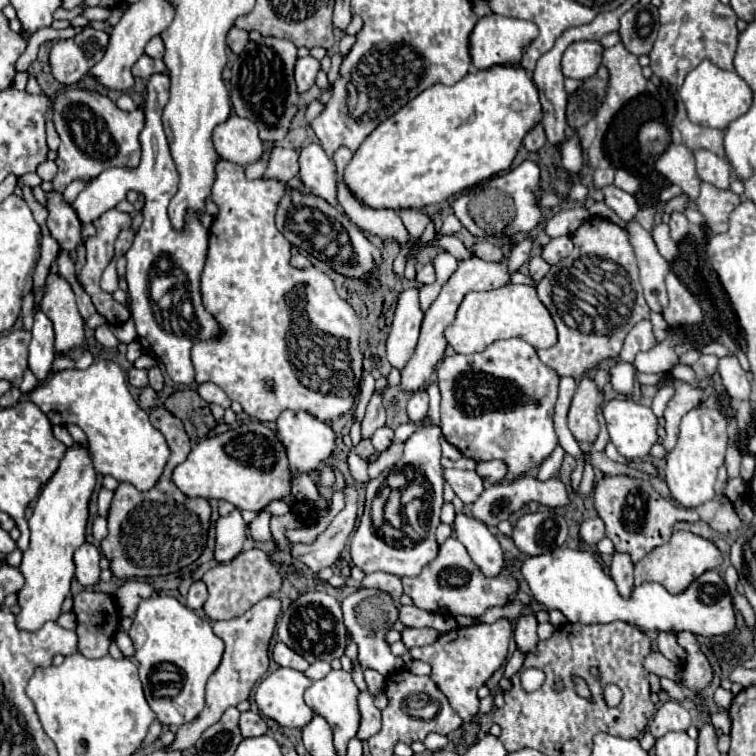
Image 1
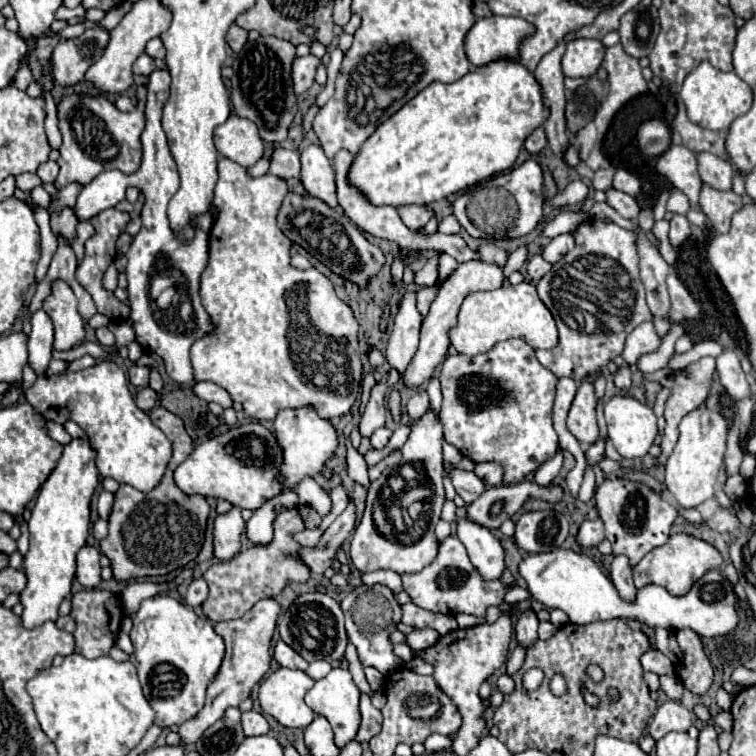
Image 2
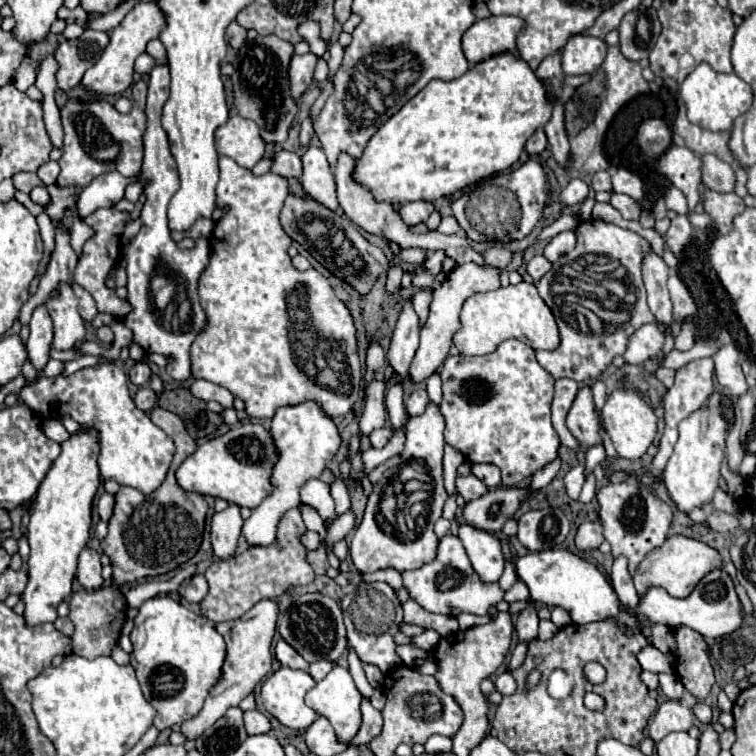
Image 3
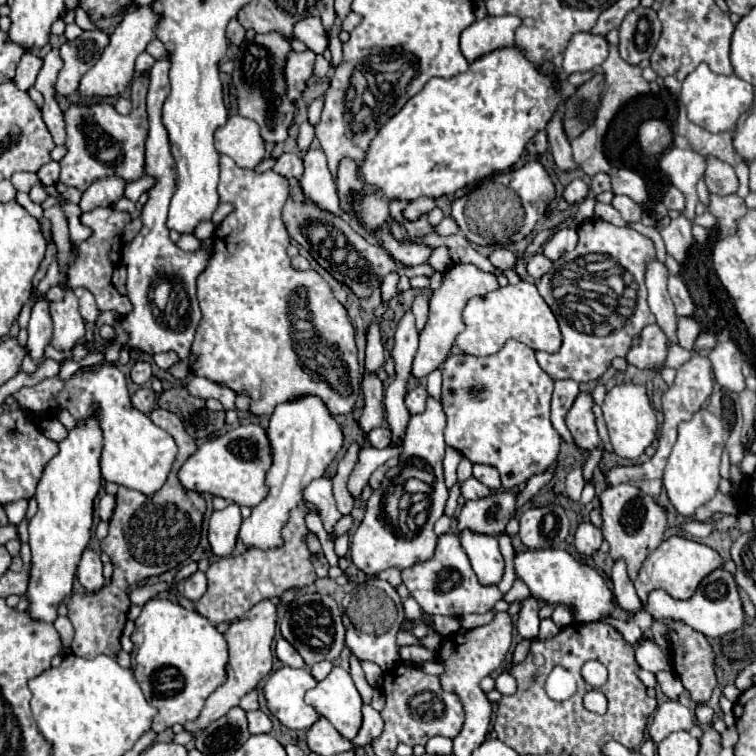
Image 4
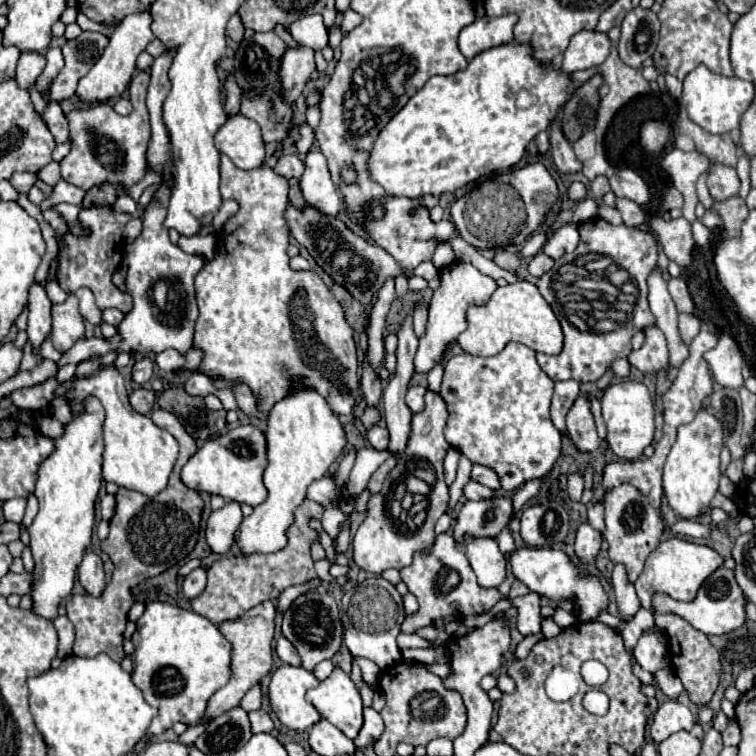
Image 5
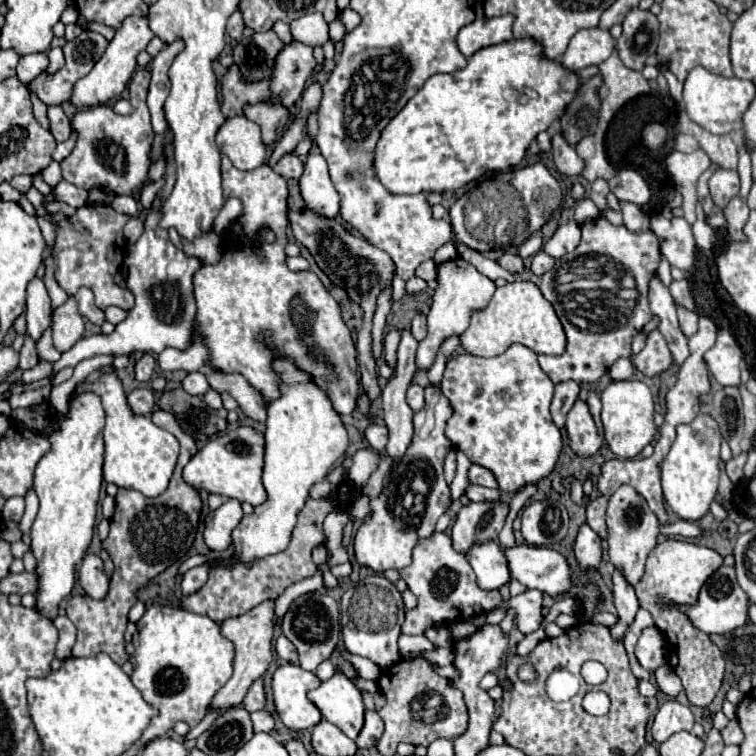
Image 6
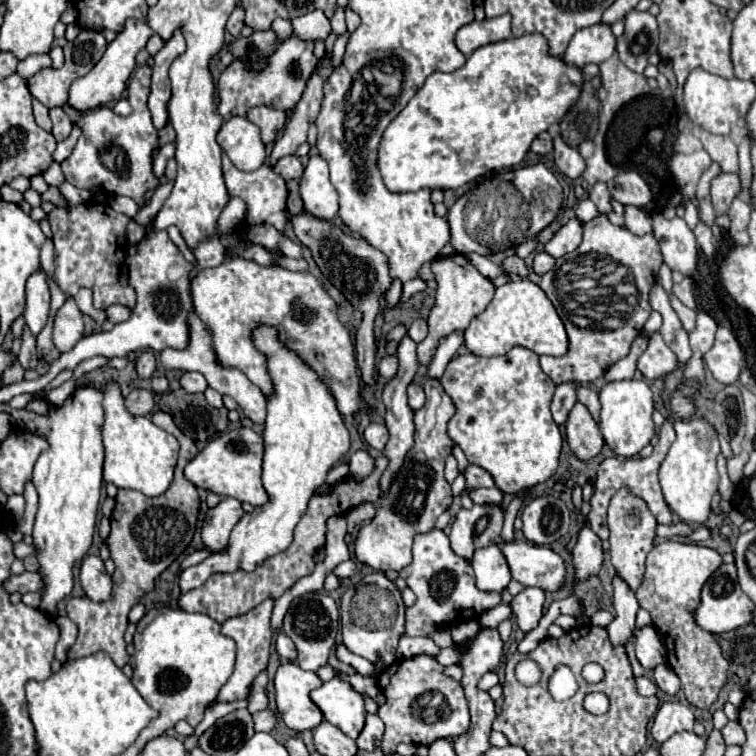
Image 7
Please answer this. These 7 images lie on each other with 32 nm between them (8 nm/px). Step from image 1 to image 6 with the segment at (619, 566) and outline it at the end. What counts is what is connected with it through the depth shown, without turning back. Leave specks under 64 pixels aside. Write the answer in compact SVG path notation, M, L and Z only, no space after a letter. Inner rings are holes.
M614 572L612 576L612 584L614 584L614 606L616 606L616 612L618 612L618 622L610 626L610 634L614 640L624 640L630 624L634 622L634 616L638 612L638 600L636 600L636 594L634 594L634 588L630 584L626 584L622 572Z

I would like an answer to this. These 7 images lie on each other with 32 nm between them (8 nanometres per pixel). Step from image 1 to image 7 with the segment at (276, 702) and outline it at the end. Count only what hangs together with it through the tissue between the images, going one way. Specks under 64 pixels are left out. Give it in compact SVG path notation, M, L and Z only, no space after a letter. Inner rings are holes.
M284 662L276 670L276 704L288 728L296 732L312 730L324 720L320 708L310 700L310 692L320 686L318 674L302 670L296 662Z

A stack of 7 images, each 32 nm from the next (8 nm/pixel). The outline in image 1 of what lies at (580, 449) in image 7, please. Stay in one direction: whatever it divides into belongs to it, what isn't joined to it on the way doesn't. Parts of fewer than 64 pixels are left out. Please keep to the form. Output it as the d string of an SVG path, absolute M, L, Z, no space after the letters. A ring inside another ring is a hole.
M584 376L578 384L578 390L572 398L572 406L568 412L568 428L574 438L582 444L592 444L598 436L598 420L596 412L602 404L602 392L596 388L590 376Z

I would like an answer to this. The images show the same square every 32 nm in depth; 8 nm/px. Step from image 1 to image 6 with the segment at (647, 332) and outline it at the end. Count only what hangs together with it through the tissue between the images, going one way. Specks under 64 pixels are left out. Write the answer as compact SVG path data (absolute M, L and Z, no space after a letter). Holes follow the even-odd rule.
M658 330L650 332L644 350L638 356L634 356L634 366L644 376L654 378L654 376L660 376L662 372L666 372L668 368L672 368L672 364L674 364L674 358L672 358L672 352L670 352L664 336Z

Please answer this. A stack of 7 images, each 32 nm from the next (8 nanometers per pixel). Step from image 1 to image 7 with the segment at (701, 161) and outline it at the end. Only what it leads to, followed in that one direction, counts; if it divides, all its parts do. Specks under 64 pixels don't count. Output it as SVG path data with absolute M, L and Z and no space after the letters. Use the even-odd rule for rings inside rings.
M722 172L712 180L712 204L714 204L716 216L728 212L728 208L730 208L732 200L736 198L738 190L740 190L738 174Z

